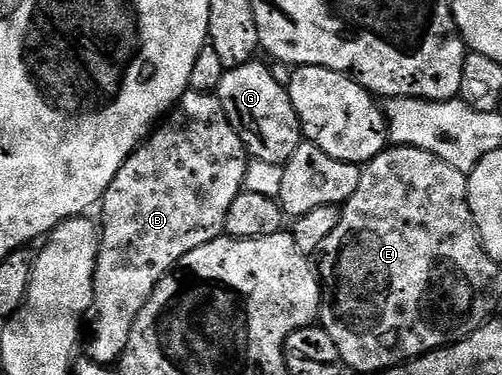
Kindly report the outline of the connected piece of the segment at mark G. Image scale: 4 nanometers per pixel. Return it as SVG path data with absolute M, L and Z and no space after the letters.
M252 60L232 70L224 70L217 97L221 100L221 108L225 108L225 116L229 116L229 124L233 124L237 136L241 136L252 159L283 166L304 141L287 88L273 80L270 65L262 66L259 60Z

